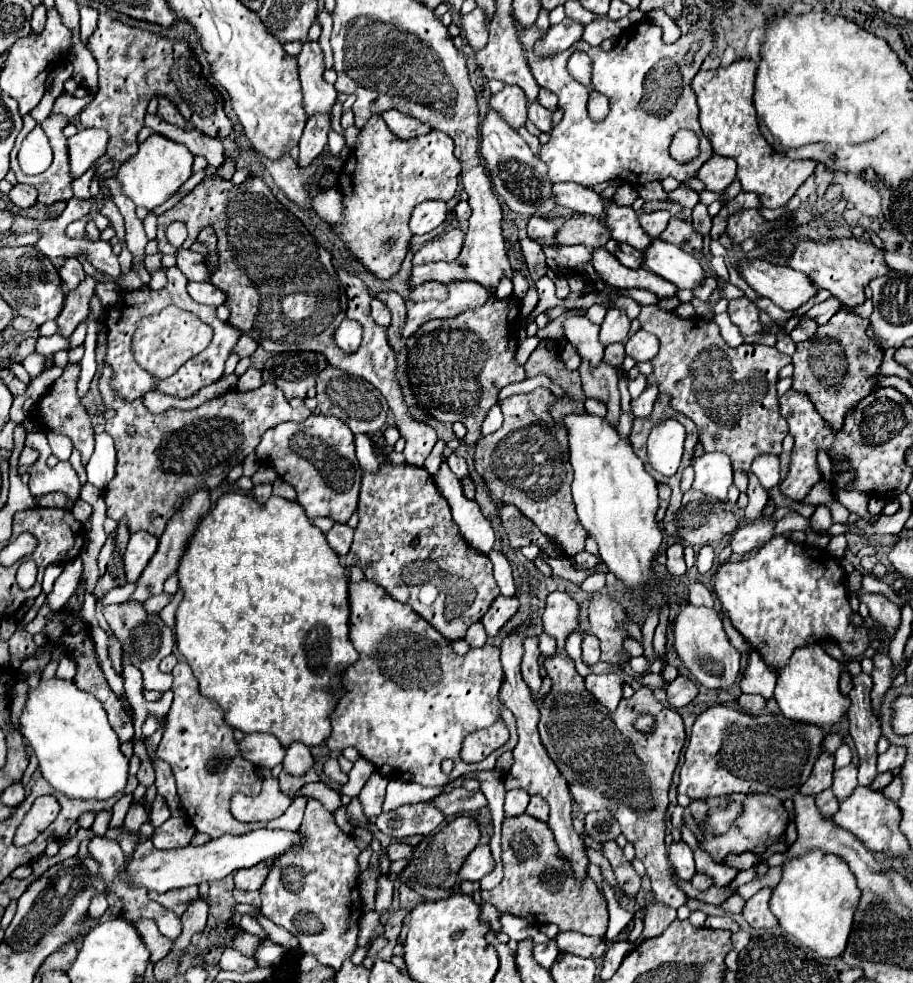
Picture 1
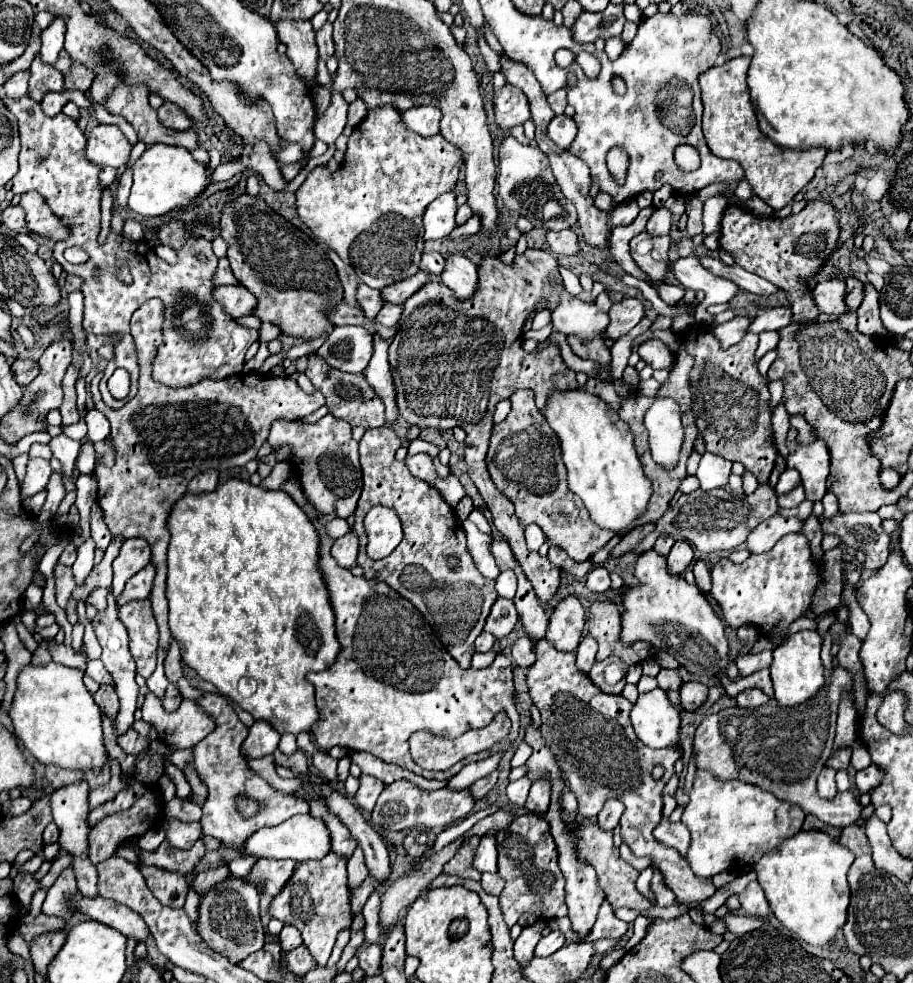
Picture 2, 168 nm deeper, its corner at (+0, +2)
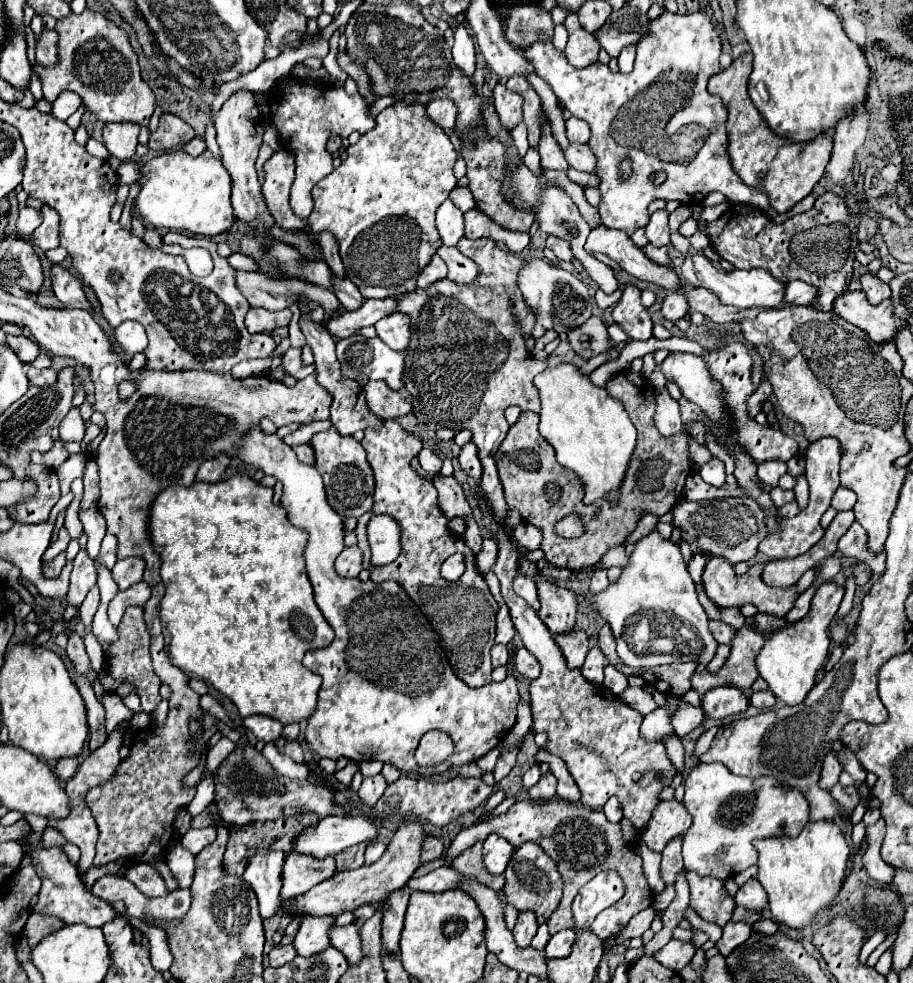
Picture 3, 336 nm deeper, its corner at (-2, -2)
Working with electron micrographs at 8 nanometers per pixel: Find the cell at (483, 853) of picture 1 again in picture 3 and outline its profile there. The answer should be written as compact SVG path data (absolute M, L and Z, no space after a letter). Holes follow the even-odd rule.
M490 834L484 840L484 864L486 864L488 872L490 874L502 874L506 870L508 860L512 858L514 850L516 848L508 840L504 840L496 834Z

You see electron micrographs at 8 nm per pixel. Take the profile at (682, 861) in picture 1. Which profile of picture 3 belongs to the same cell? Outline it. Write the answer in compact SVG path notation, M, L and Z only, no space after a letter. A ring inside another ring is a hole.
M676 798L662 800L656 806L656 812L652 812L652 818L644 832L640 834L640 840L654 852L662 852L664 846L672 836L686 834L692 824L692 818L688 816L688 810L682 802Z

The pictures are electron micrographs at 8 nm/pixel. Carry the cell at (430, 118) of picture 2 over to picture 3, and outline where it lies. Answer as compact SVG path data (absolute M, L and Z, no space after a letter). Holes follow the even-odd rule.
M438 98L432 100L426 106L426 112L430 116L430 120L434 124L438 124L442 130L454 130L454 122L456 122L456 104L452 104L452 100L448 98Z

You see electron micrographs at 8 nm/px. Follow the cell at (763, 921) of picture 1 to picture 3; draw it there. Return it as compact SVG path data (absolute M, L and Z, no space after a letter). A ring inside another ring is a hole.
M750 878L744 886L740 886L740 890L736 892L734 898L736 898L738 906L744 906L744 908L754 910L754 912L762 912L768 904L766 892L756 878Z

